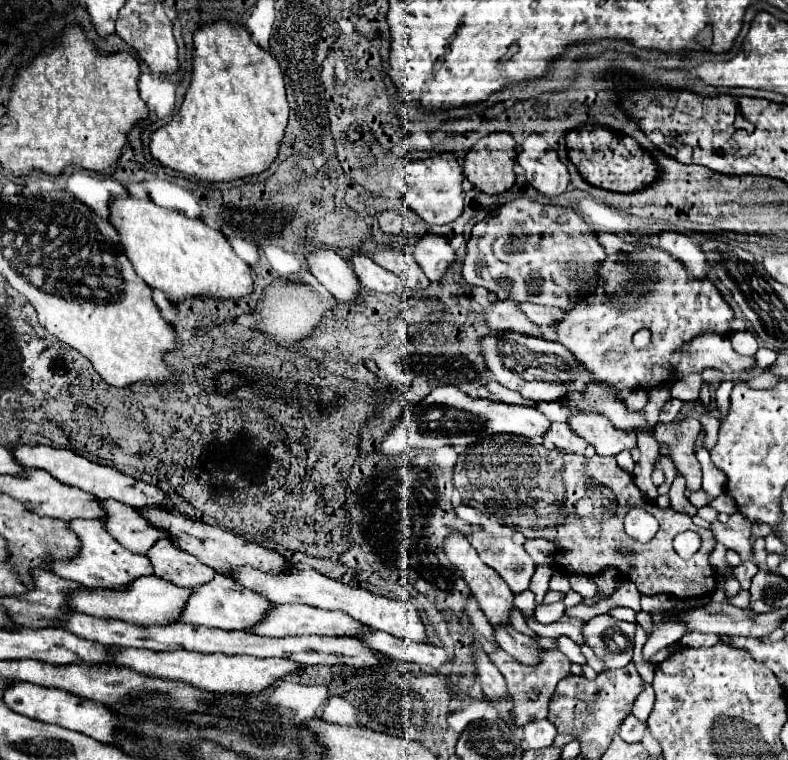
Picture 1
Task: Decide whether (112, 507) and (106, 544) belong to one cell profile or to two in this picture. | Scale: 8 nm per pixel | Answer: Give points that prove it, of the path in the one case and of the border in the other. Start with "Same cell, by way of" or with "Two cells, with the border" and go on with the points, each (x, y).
Two cells, with the border (105, 522), (109, 534), (115, 540), (118, 540), (121, 546), (128, 548), (135, 554), (148, 556)

